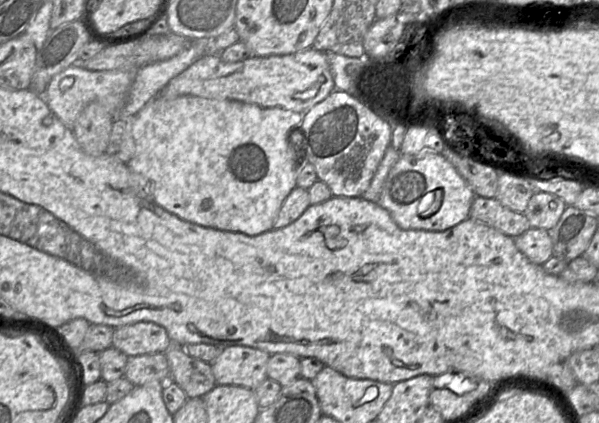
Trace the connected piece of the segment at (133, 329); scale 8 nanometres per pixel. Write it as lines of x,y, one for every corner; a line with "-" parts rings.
138,322
113,332
112,347
128,357
165,353
171,346
166,330
154,323

